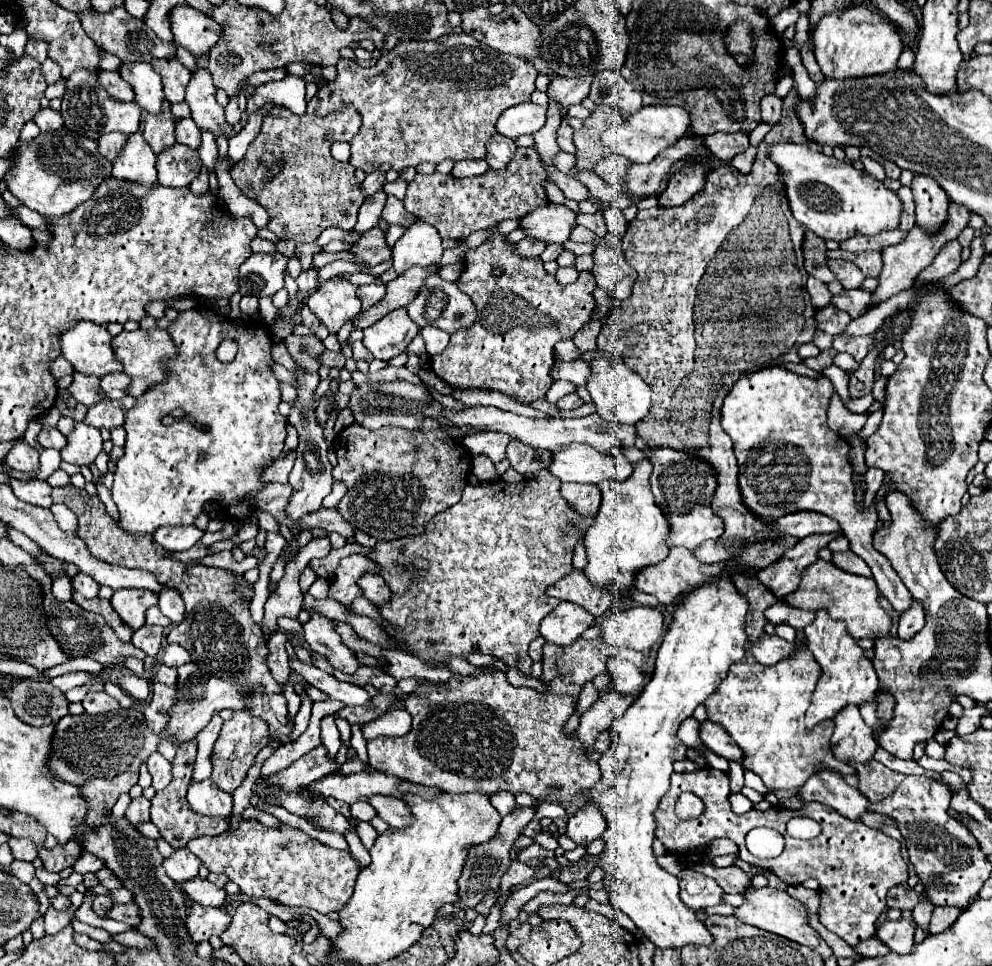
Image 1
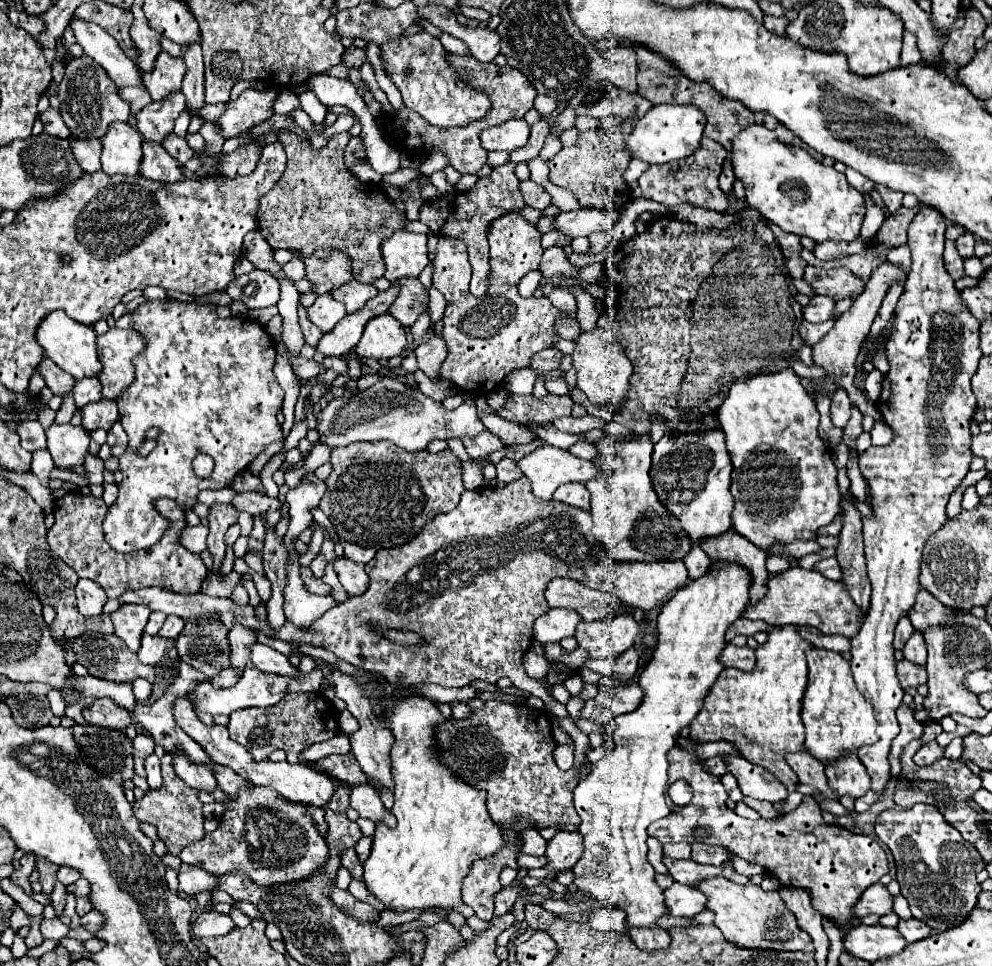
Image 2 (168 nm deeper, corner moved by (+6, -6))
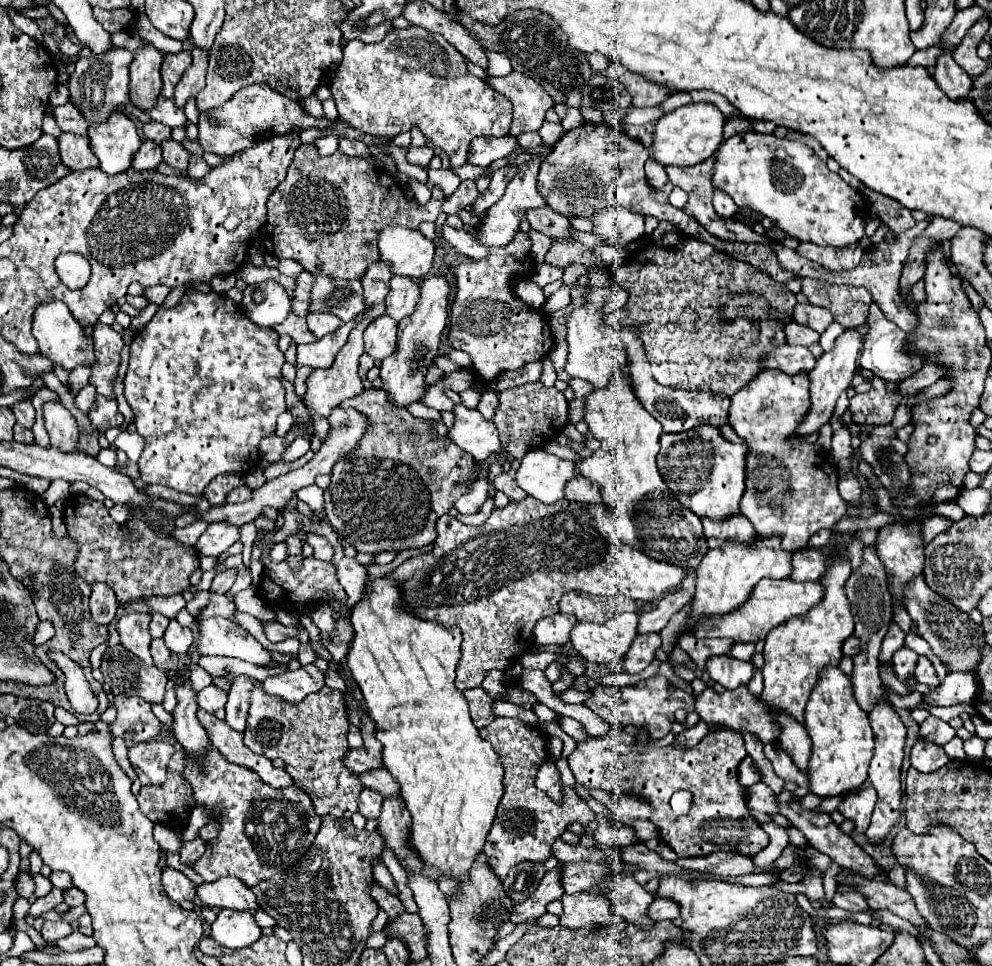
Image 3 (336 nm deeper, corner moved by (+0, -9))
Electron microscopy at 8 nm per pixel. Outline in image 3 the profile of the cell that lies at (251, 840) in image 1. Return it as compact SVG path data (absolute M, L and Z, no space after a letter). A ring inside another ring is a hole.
M209 746L209 754L205 754L203 760L187 758L183 778L191 784L193 798L199 804L205 804L221 824L219 836L207 844L205 854L193 866L205 882L235 876L253 888L295 864L305 850L309 850L319 832L321 818L315 814L311 798L303 790L295 786L265 786L253 770L229 762L215 746Z

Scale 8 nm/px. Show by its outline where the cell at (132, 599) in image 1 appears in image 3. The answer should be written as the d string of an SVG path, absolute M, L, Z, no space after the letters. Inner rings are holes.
M129 612L119 618L117 630L119 630L119 642L125 650L133 652L137 658L141 658L145 664L153 666L153 658L149 654L149 614L139 614L139 612Z

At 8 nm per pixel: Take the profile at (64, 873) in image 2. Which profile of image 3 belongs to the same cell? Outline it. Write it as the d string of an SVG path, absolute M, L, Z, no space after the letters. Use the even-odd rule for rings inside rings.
M51 872L49 880L51 880L51 884L53 884L55 888L59 888L59 890L67 890L67 888L73 886L71 880L69 880L69 874L63 874L63 872Z

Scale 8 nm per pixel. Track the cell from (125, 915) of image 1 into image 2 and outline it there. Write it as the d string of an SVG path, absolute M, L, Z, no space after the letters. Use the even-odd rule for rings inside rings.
M91 909L87 915L81 917L81 925L87 929L87 931L99 931L99 925L103 925L103 915L99 915L99 911Z

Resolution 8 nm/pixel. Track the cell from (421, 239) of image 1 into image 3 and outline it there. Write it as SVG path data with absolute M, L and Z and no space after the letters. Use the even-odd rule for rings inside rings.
M387 226L379 234L379 254L385 262L391 264L393 274L423 280L433 266L435 244L419 230Z

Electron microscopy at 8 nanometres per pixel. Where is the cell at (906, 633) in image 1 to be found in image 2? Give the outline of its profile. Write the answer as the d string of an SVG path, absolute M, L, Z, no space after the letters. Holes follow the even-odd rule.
M915 631L909 637L909 641L905 643L903 657L909 659L909 661L913 661L913 663L917 663L917 665L925 665L925 661L927 661L927 647L925 647L923 635L919 631Z

